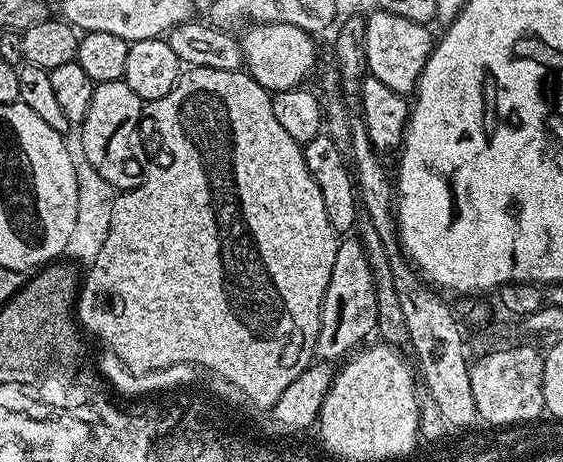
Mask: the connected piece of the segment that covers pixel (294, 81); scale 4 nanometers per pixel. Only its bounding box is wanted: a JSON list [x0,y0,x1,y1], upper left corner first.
[241,22,315,92]

